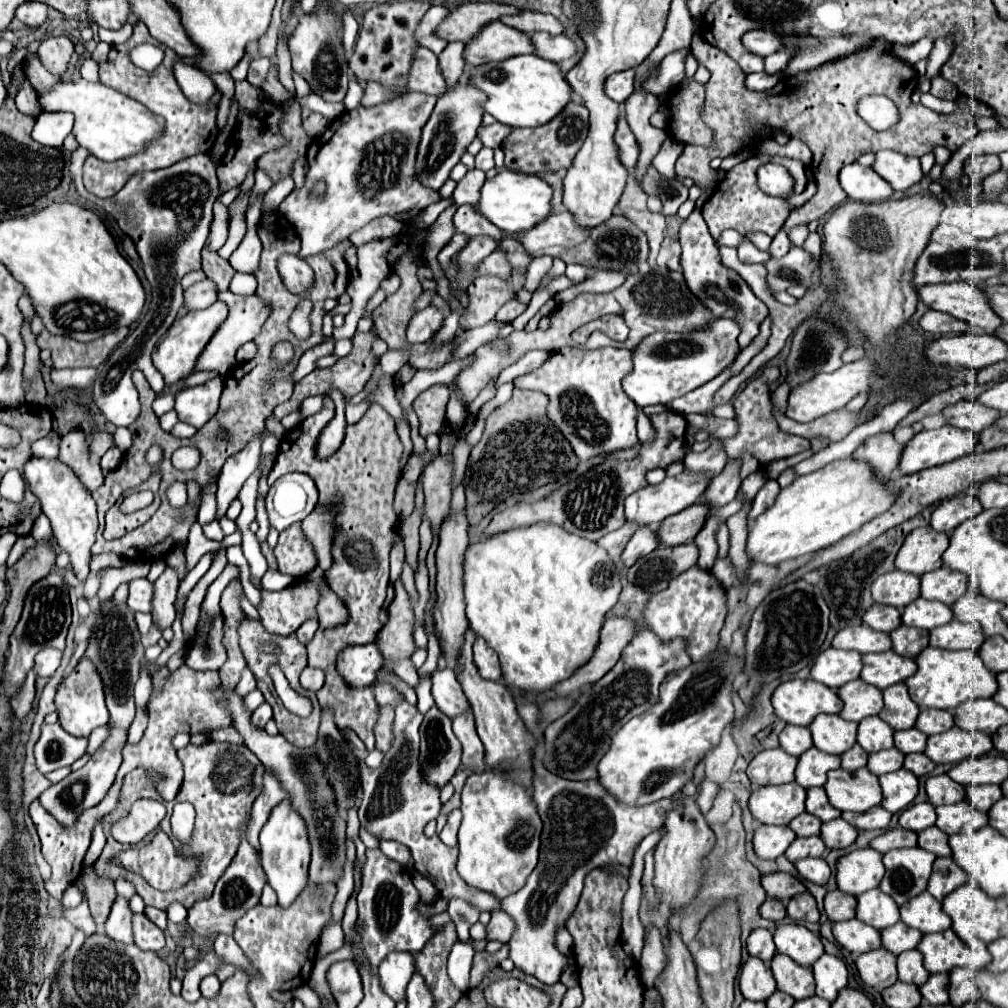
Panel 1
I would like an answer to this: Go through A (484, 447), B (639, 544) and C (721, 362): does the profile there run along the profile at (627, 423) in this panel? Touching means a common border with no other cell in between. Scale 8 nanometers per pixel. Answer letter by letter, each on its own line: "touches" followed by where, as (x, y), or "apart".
A: touches (551, 419)
B: apart
C: touches (622, 386)

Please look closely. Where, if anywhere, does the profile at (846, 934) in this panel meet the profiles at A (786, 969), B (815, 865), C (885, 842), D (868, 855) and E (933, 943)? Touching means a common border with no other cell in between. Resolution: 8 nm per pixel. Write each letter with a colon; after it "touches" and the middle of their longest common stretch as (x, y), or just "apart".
A: apart
B: apart
C: apart
D: apart
E: apart

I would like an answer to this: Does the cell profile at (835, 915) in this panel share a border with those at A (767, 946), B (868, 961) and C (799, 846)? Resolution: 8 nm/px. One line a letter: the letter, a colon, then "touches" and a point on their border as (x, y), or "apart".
A: apart
B: apart
C: apart

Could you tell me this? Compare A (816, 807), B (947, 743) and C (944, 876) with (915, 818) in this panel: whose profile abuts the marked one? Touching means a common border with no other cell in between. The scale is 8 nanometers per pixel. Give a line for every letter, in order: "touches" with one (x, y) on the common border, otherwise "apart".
A: apart
B: apart
C: apart

